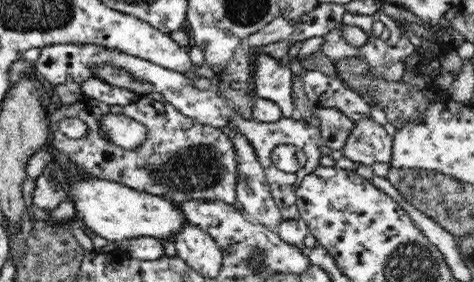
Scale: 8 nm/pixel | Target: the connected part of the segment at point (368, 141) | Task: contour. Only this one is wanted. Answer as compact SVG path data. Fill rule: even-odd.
M372 118L354 121L354 128L344 144L344 148L333 150L334 160L348 158L355 163L371 166L374 162L390 162L393 137Z

